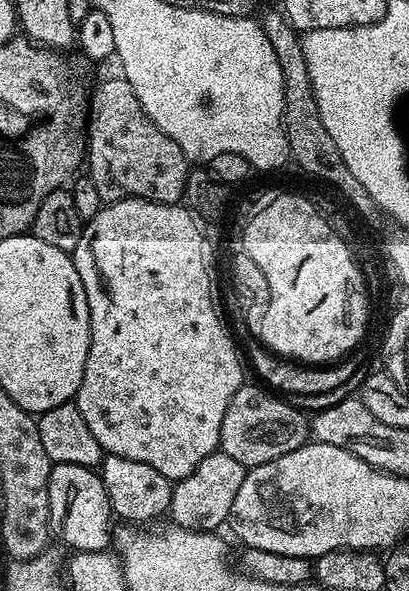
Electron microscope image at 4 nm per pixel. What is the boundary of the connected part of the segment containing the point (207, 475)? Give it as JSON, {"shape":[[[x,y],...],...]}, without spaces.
{"shape":[[[223,452],[206,456],[206,460],[190,472],[190,476],[179,479],[173,485],[171,521],[183,530],[219,531],[219,526],[231,519],[234,496],[238,496],[238,488],[242,488],[245,473],[246,467],[238,464],[234,456],[226,456]]]}

